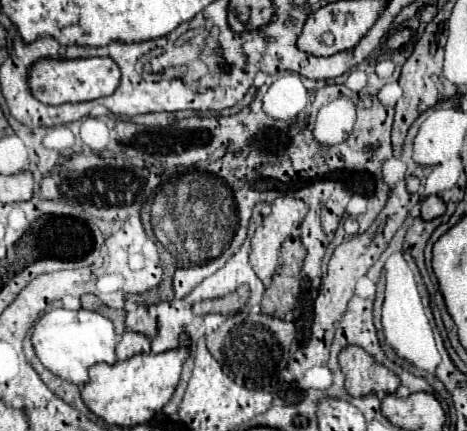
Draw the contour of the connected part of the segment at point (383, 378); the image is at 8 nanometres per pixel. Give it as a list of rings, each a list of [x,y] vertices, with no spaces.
[[[346,346],[338,356],[340,368],[346,378],[346,390],[350,396],[364,394],[394,394],[400,386],[400,378],[384,364],[376,362],[364,348]]]

